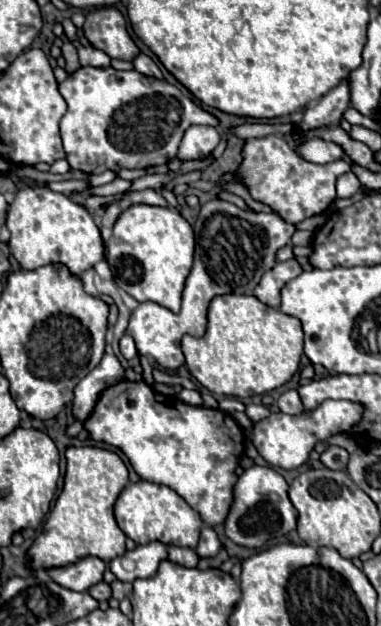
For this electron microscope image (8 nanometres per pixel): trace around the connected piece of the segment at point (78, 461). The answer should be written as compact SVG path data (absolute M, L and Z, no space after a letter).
M95 446L69 448L65 456L67 472L63 490L57 496L55 508L51 510L43 532L27 552L31 570L63 568L79 562L85 556L95 556L111 562L115 556L121 556L125 552L127 536L121 532L113 518L113 504L129 482L127 466L117 454Z

